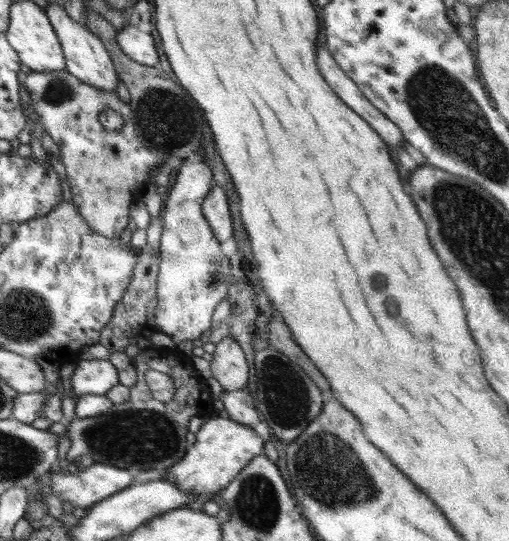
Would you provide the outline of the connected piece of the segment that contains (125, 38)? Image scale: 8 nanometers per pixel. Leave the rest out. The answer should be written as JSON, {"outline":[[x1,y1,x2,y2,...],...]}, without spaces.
{"outline":[[127,23,123,29,117,31,116,39,123,55,133,59,135,63,159,66,159,53,151,33,141,32,137,26]]}

